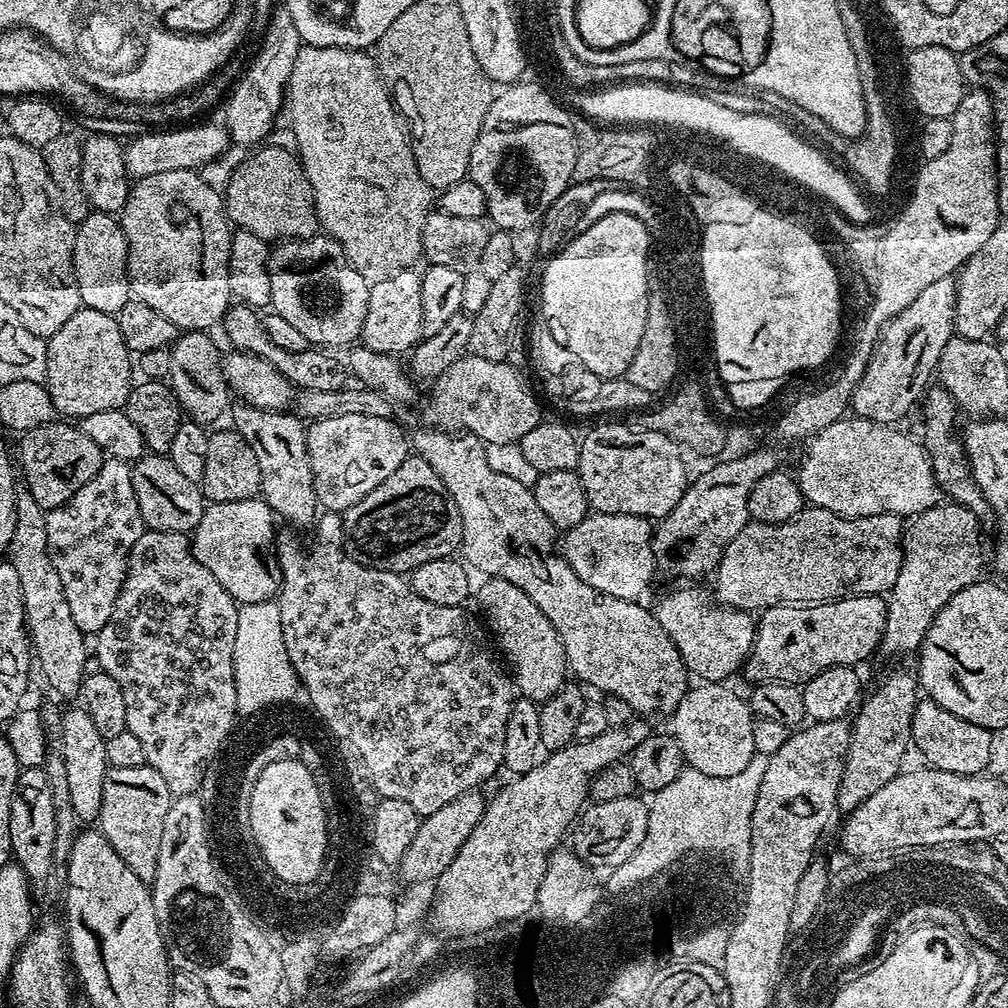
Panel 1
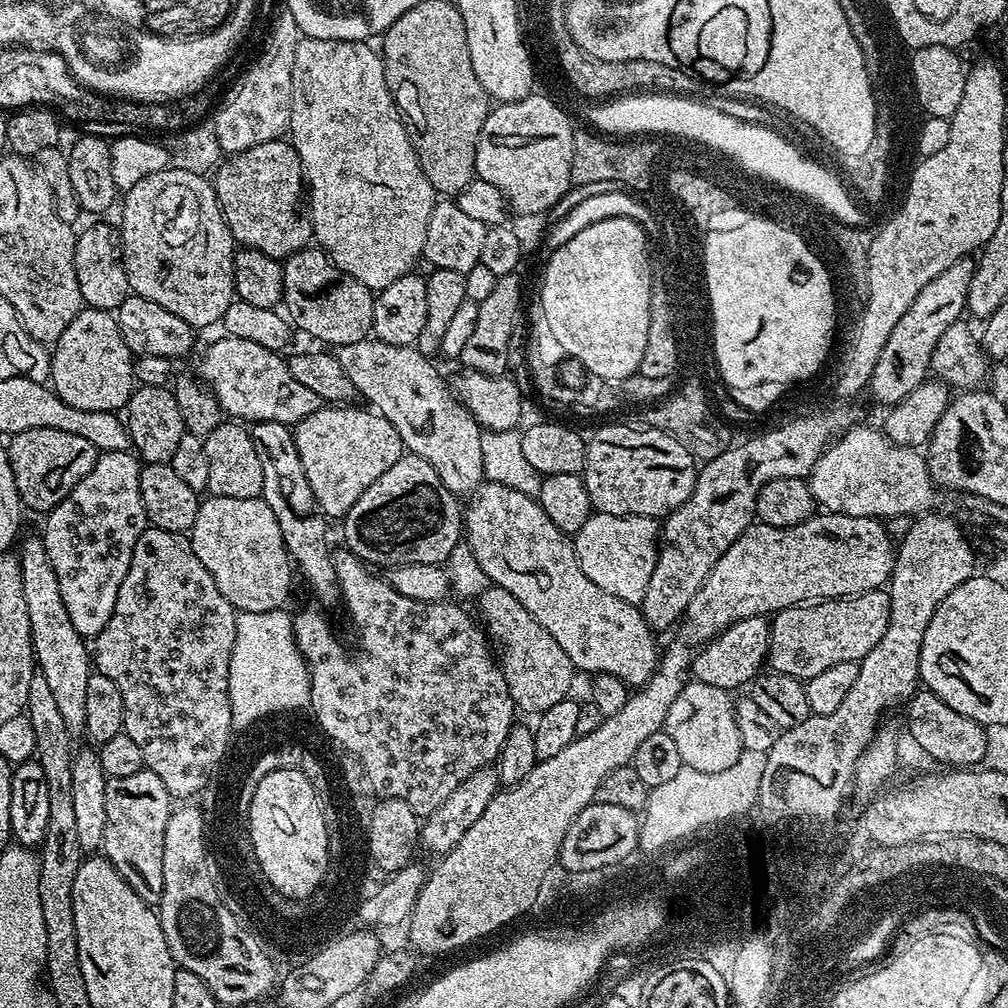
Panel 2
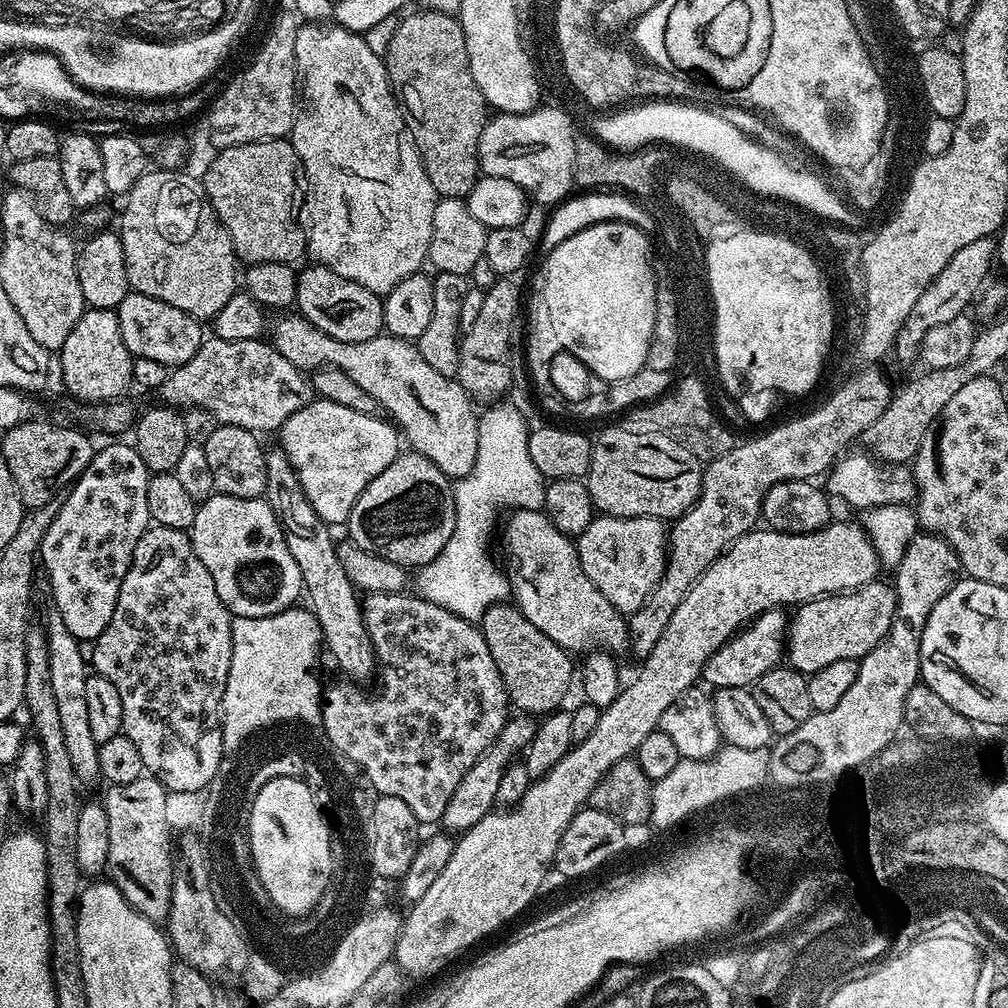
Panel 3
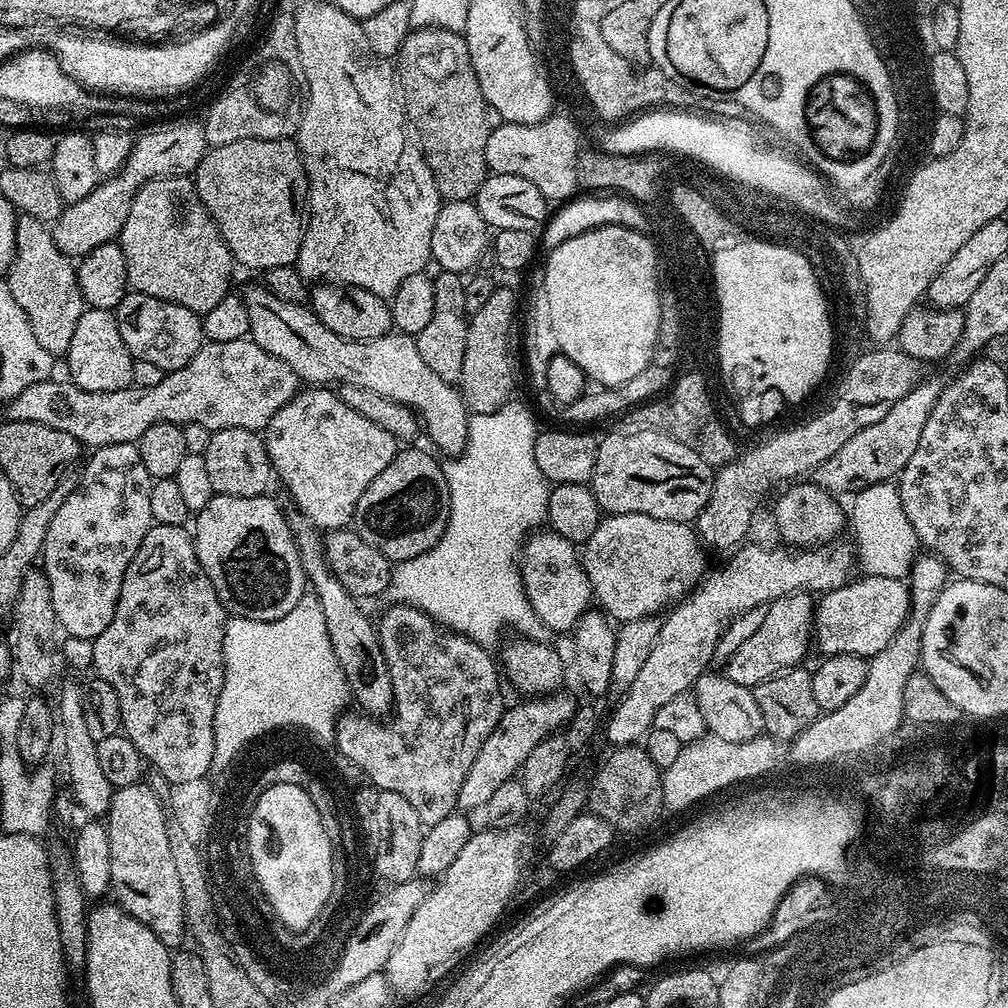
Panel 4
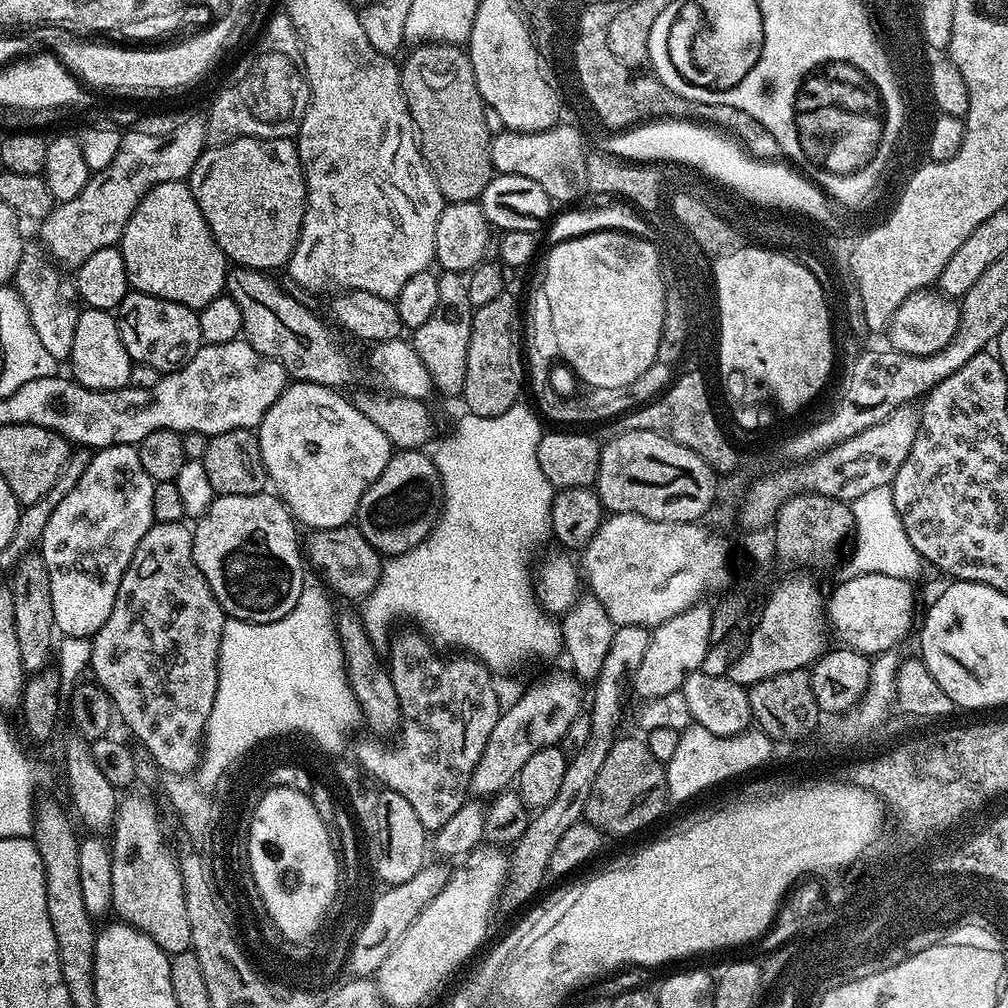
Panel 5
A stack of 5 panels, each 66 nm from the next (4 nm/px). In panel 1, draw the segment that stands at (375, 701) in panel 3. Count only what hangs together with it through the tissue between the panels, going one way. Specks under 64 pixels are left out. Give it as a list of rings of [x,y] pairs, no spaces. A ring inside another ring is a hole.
[[[325,511],[323,515],[315,521],[314,529],[316,533],[313,534],[312,540],[303,540],[301,533],[296,530],[288,530],[292,532],[284,532],[284,530],[277,531],[276,533],[276,561],[280,567],[280,590],[275,597],[276,605],[280,611],[280,617],[282,618],[282,635],[285,636],[285,640],[288,641],[288,651],[292,655],[292,660],[295,660],[295,669],[298,670],[298,678],[302,682],[306,682],[308,688],[311,688],[312,699],[316,701],[316,710],[323,712],[323,717],[327,717],[328,722],[332,725],[332,728],[336,729],[336,732],[341,736],[346,737],[347,740],[352,740],[349,747],[357,757],[364,760],[365,764],[371,768],[370,784],[375,788],[379,795],[383,798],[399,798],[401,802],[407,802],[409,806],[414,806],[414,810],[418,810],[418,814],[421,818],[434,814],[434,810],[442,810],[442,806],[446,806],[446,802],[454,802],[454,798],[458,798],[458,794],[463,792],[471,792],[479,789],[479,784],[484,784],[496,771],[501,771],[503,765],[503,742],[506,735],[506,722],[510,716],[511,708],[514,701],[514,685],[510,679],[509,673],[502,667],[501,661],[492,657],[492,652],[488,649],[488,644],[484,641],[484,636],[480,633],[480,628],[476,624],[472,624],[470,617],[464,613],[463,607],[451,608],[450,606],[434,606],[434,602],[426,602],[426,598],[418,598],[418,594],[414,594],[411,583],[401,573],[387,572],[381,568],[372,567],[371,563],[365,562],[363,559],[355,560],[350,553],[344,549],[346,545],[346,537],[344,534],[344,521],[341,513]]]

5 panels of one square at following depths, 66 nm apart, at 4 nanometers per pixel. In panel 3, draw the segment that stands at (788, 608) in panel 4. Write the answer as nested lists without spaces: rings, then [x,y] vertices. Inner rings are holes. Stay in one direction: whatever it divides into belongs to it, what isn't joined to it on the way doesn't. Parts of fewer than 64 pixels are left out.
[[[771,608],[751,621],[747,626],[739,629],[732,639],[722,645],[706,662],[702,673],[702,680],[709,689],[718,688],[746,688],[751,689],[752,683],[762,674],[781,663],[786,652],[786,633],[789,617],[778,608]]]

